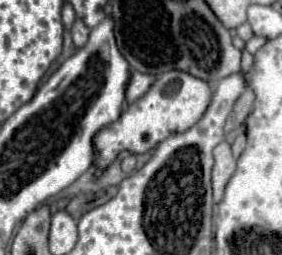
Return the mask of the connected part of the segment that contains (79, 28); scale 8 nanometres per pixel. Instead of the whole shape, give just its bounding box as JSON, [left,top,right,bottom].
[72,18,90,48]

